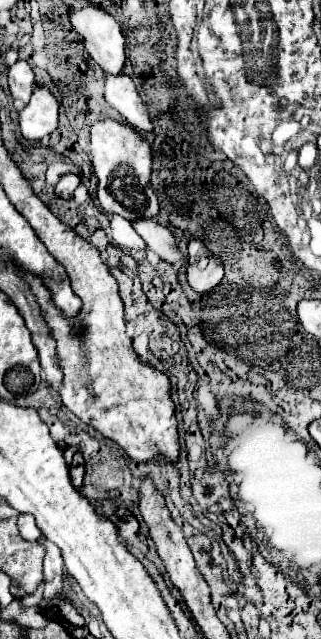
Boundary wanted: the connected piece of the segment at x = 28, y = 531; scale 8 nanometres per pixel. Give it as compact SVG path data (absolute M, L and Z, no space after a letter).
M18 515L18 529L26 541L36 541L42 535L32 515Z

